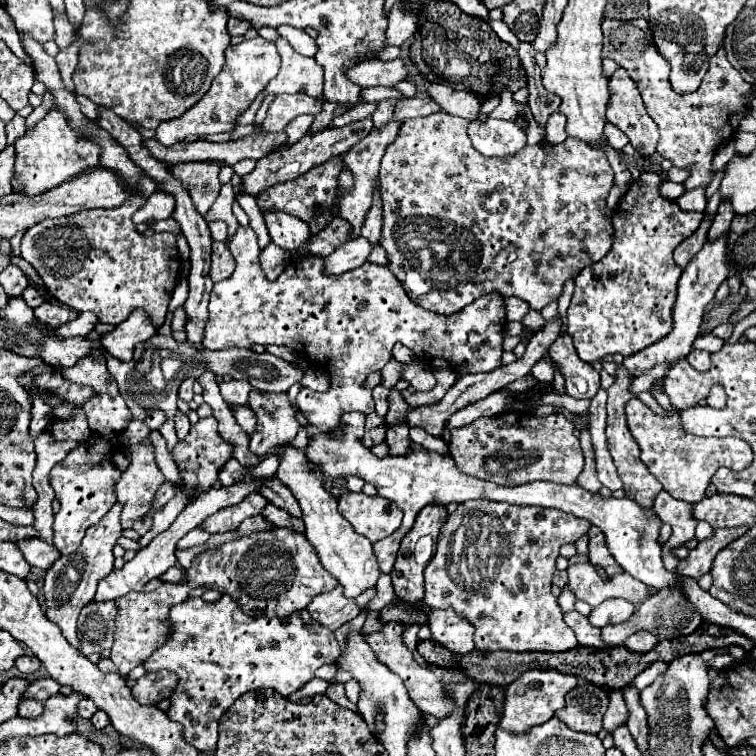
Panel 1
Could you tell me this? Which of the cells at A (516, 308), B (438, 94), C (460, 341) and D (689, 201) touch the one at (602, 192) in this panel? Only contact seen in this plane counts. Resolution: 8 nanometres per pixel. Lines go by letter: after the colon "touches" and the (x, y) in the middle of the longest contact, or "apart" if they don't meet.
A: touches (520, 299)
B: touches (455, 115)
C: touches (431, 309)
D: apart

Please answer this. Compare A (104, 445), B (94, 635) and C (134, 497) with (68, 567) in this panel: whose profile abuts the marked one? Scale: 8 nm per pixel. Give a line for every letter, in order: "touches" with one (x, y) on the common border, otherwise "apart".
A: touches (86, 530)
B: touches (77, 624)
C: touches (120, 514)

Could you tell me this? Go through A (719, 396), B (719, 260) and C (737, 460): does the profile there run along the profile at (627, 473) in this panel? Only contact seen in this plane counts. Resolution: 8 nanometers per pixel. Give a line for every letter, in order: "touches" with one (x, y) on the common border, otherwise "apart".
A: apart
B: touches (626, 373)
C: touches (639, 447)

